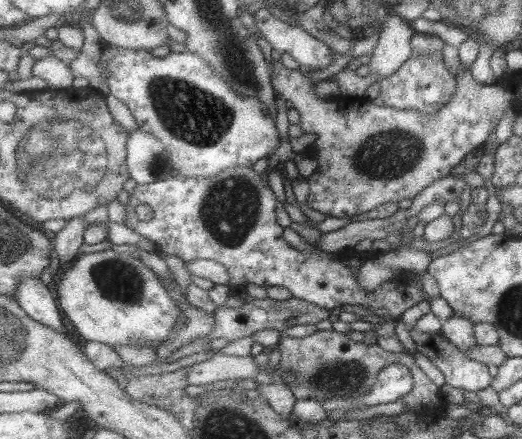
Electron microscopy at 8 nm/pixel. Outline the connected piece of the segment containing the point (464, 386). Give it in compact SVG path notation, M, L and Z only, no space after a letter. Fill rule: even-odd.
M410 325L411 338L417 345L417 353L425 355L441 372L446 383L453 388L477 392L492 383L488 367L465 356L443 334L423 334Z

